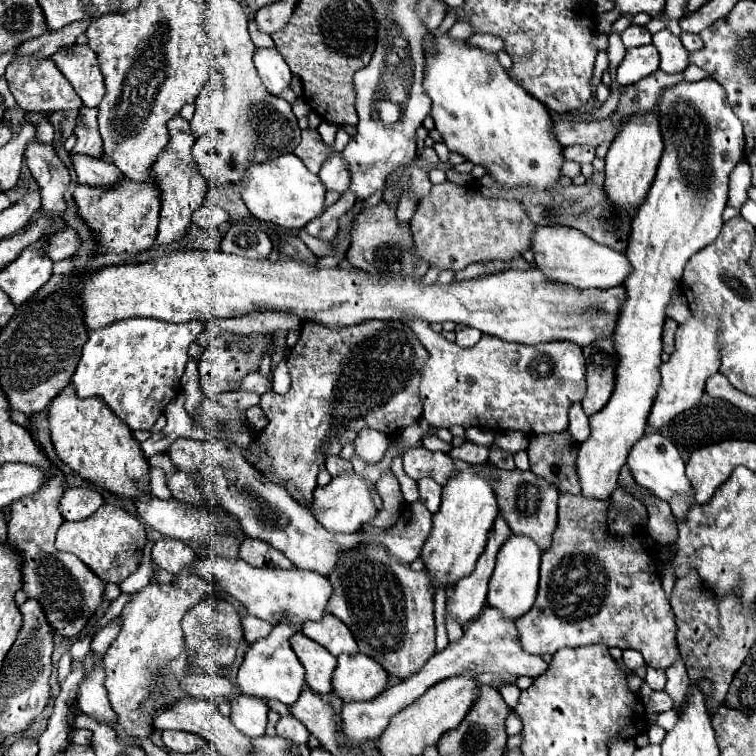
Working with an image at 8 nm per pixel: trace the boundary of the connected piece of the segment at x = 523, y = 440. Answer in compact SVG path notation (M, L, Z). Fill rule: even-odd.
M499 431L499 433L495 435L493 445L495 445L495 447L499 445L499 449L505 449L505 451L509 451L509 453L517 453L517 451L521 451L521 449L527 449L529 439L527 439L527 435L521 433L521 431L505 431L505 433Z

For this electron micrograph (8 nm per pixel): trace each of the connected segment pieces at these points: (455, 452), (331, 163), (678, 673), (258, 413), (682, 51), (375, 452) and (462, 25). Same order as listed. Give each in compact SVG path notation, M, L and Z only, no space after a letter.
M463 443L461 447L449 451L449 457L461 459L461 461L467 461L467 463L473 463L473 465L487 463L487 455L489 455L489 447L477 445L477 443Z
M333 151L329 161L323 163L323 167L319 171L319 179L323 181L327 191L337 191L341 195L349 189L351 175L349 175L349 169L347 169L345 161L341 159L341 155L337 151Z
M677 659L669 669L665 669L665 673L667 673L667 687L665 687L665 691L673 697L675 709L679 709L683 699L685 699L685 691L689 687L689 677L687 677L683 661Z
M255 405L255 407L249 407L247 411L245 411L245 417L247 417L247 421L249 421L249 425L253 425L253 429L265 429L265 425L267 425L267 417L265 417L265 413L263 413L263 409L259 407L259 405Z
M663 29L653 35L653 45L659 51L661 63L659 69L665 73L681 73L689 65L687 49L683 47L681 39L675 37L669 29Z
M363 429L353 441L355 455L363 463L377 463L383 457L387 445L389 445L387 437L383 433L379 433L379 431L375 431L375 429L373 431L371 429Z
M457 21L451 29L449 29L449 33L447 33L451 39L455 39L455 41L467 41L471 35L473 35L473 31L471 31L471 25L467 23L467 21Z

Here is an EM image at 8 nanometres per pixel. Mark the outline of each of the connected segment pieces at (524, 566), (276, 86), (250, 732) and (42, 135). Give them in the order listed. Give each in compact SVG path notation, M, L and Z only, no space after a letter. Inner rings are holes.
M511 535L497 555L497 565L493 571L493 577L489 579L489 591L487 591L487 605L499 609L505 619L519 619L525 615L537 597L537 583L539 583L539 561L541 551L529 537Z
M255 49L253 55L255 69L271 95L279 95L285 87L289 87L291 71L277 49Z
M233 697L229 699L231 703L231 721L233 725L247 735L249 739L265 735L265 725L267 725L267 707L257 701L255 697Z
M25 113L27 121L37 123L37 139L43 143L51 143L53 141L53 127L47 121L45 113Z

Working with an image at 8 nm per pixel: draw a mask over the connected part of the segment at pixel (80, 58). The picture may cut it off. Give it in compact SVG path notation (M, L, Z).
M71 45L65 53L55 53L53 61L83 99L85 107L97 107L101 103L105 95L103 73L89 45Z

